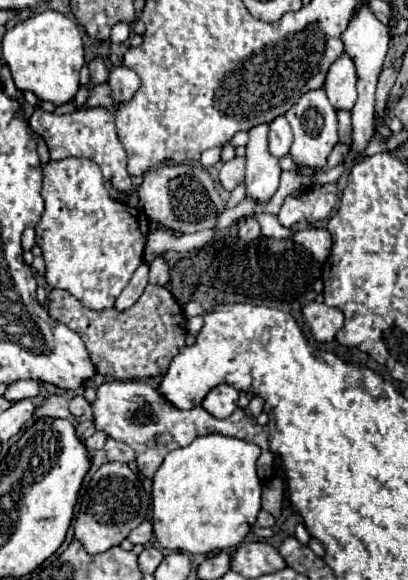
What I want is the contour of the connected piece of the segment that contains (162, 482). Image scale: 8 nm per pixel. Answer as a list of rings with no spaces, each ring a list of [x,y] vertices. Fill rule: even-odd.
[[[205,434],[205,436],[195,438],[189,446],[177,448],[177,450],[169,452],[165,456],[163,464],[159,466],[159,470],[153,476],[153,532],[155,532],[155,538],[161,544],[161,548],[167,548],[167,550],[183,550],[183,552],[191,552],[191,554],[209,554],[209,552],[217,552],[217,550],[223,550],[223,548],[235,548],[237,544],[241,544],[243,538],[253,528],[253,524],[257,520],[257,514],[261,510],[261,482],[259,482],[257,468],[255,468],[255,462],[257,462],[259,454],[261,454],[259,446],[249,444],[249,442],[243,442],[239,438],[223,436],[223,434]]]

